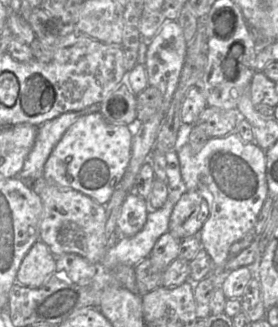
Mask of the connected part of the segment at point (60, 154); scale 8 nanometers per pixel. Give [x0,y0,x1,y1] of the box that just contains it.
[44,112,133,205]

